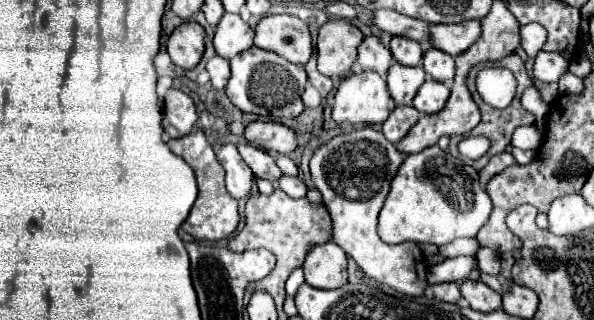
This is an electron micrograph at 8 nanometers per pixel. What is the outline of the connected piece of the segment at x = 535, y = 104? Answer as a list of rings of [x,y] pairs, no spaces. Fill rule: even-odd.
[[[536,85],[528,87],[524,93],[522,93],[522,105],[526,111],[534,113],[536,115],[536,125],[540,127],[540,131],[546,129],[546,123],[548,123],[548,105],[540,99],[540,93],[536,89]]]

